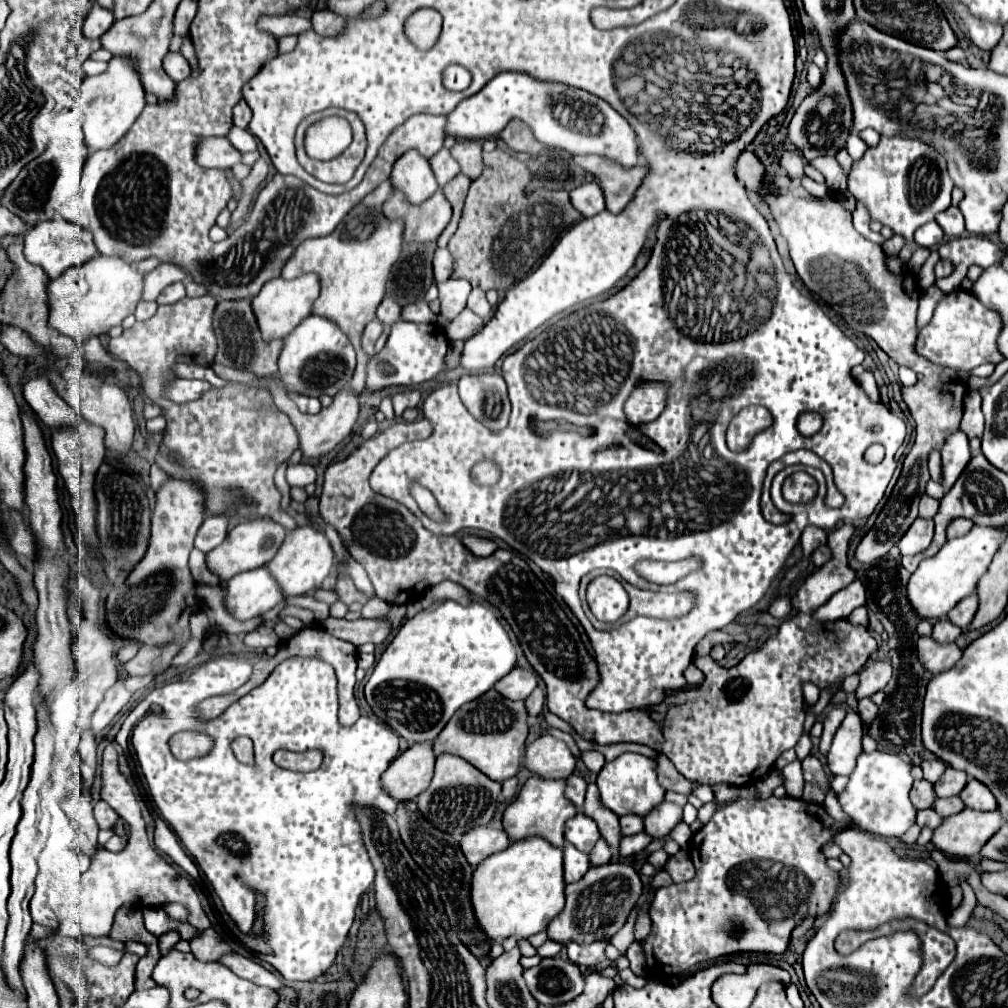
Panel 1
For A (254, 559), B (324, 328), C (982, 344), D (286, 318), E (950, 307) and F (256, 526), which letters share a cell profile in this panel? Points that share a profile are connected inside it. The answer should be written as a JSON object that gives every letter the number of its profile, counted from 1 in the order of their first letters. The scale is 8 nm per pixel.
{"A":1,"B":2,"C":3,"D":4,"E":3,"F":1}

